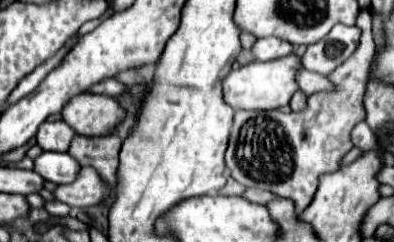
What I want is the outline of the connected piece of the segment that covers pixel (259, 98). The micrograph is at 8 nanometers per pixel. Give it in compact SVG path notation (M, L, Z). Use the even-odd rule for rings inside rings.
M294 54L276 58L270 62L250 62L246 66L240 66L238 70L232 70L222 80L224 90L224 102L234 110L276 110L290 102L292 94L298 90L296 84L296 72L300 68L300 58Z

